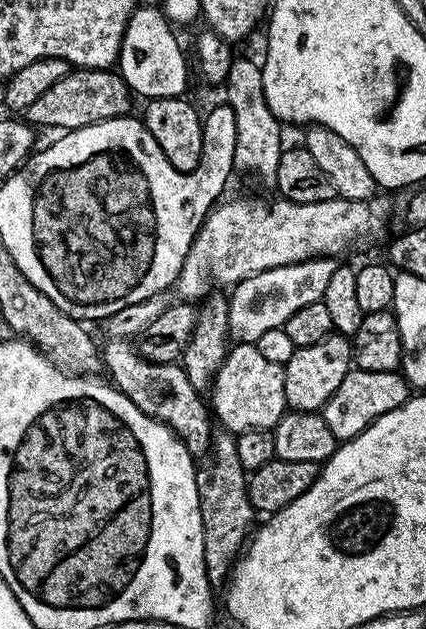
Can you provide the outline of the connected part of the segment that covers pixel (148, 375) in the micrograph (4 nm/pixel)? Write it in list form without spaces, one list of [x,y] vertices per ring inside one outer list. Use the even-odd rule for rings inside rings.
[[[111,338],[108,343],[107,347],[102,347],[101,357],[106,373],[111,373],[109,378],[115,389],[129,396],[129,400],[133,400],[141,412],[166,424],[183,441],[190,454],[206,455],[211,449],[213,437],[209,408],[206,403],[203,404],[204,395],[189,384],[189,376],[183,371],[182,365],[145,360],[130,341],[121,338]]]

